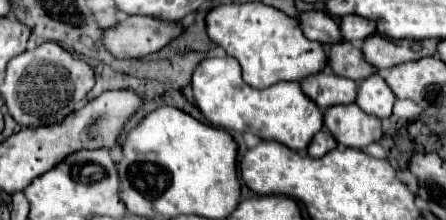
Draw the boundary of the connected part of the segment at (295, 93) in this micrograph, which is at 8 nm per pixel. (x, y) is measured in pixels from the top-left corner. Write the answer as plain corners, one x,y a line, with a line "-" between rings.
232,56
204,58
192,74
192,94
202,114
218,128
252,132
262,140
280,140
292,150
304,150
312,136
324,126
322,110
300,92
298,82
276,82
270,88
252,88
244,84
240,64

